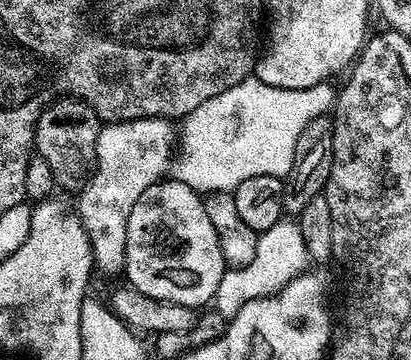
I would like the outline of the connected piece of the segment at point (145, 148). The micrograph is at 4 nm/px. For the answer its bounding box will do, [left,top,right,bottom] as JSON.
[76,118,176,276]

